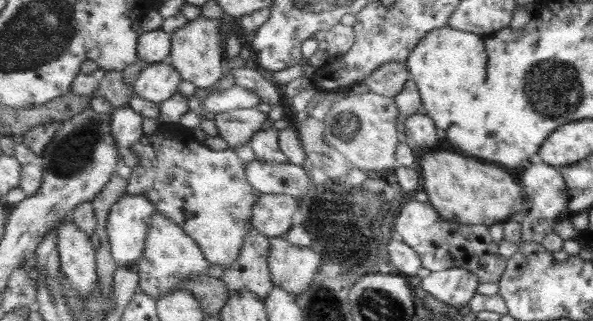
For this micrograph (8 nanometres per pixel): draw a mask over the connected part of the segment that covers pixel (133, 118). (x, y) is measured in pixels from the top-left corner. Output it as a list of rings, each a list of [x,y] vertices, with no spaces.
[[[133,107],[112,108],[112,131],[116,145],[127,150],[142,139],[143,118]]]

